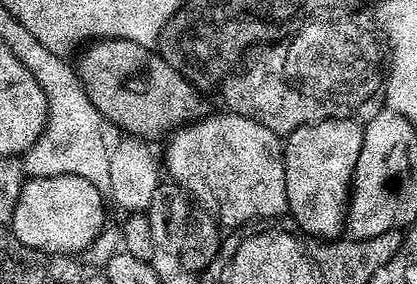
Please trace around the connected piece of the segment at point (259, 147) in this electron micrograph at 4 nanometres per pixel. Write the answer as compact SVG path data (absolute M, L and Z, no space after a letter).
M226 115L204 116L170 133L166 141L166 175L168 172L171 175L168 177L220 225L247 224L250 220L271 220L284 215L287 212L284 141L273 130L261 126L261 122Z

